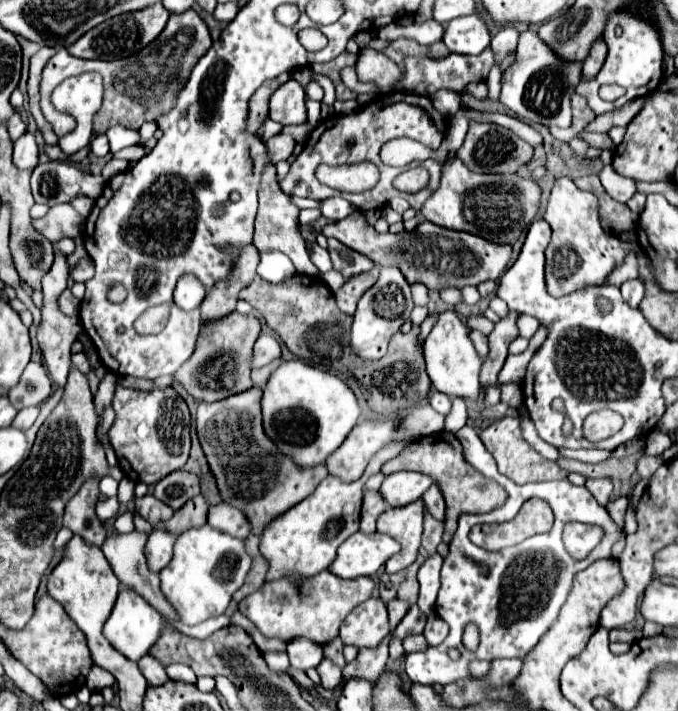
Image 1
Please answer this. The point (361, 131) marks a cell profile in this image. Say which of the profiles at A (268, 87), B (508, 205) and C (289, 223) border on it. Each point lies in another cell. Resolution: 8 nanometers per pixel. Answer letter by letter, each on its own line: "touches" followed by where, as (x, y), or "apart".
A: apart
B: touches (434, 189)
C: touches (282, 190)

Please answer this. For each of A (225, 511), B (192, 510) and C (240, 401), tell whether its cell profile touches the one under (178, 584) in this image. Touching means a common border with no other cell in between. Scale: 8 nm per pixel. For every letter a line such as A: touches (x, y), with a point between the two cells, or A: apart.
A: touches (224, 532)
B: touches (191, 528)
C: touches (250, 565)

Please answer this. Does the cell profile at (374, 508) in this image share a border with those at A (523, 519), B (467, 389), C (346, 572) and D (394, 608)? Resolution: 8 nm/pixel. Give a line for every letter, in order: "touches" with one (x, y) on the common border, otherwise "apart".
A: apart
B: apart
C: touches (366, 532)
D: apart

